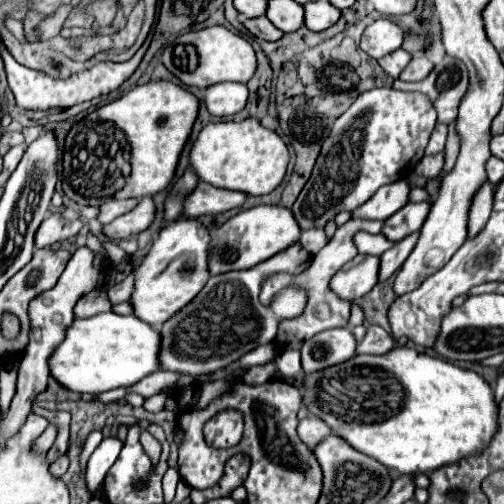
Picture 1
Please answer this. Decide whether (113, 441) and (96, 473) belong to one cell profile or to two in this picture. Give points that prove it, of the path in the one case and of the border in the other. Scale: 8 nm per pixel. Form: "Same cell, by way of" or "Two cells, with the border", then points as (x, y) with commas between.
Same cell, by way of (100, 457)

